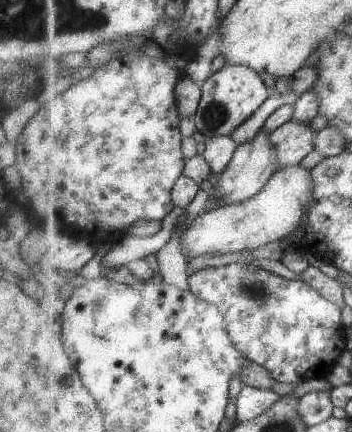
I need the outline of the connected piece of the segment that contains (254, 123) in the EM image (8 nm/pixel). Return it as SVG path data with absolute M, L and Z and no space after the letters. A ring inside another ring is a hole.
M291 91L289 94L275 94L267 98L267 102L245 122L241 124L231 137L237 144L246 143L253 139L261 128L265 125L268 118L283 105L293 105L300 97Z

